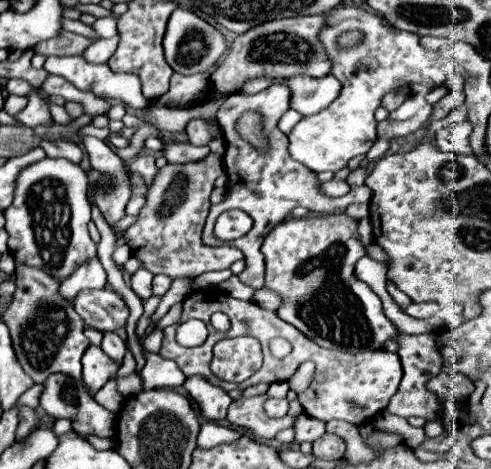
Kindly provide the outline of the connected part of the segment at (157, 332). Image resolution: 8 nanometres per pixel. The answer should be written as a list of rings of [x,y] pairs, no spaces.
[[[152,329],[144,339],[144,347],[148,351],[160,351],[160,343],[162,343],[162,329]]]

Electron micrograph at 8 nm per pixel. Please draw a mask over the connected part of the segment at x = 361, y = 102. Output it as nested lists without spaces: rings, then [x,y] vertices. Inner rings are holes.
[[[342,5],[338,9],[332,9],[328,13],[328,23],[326,29],[320,35],[330,59],[332,59],[332,75],[342,81],[342,93],[320,113],[304,117],[288,135],[290,139],[290,155],[292,159],[304,163],[312,171],[340,171],[348,165],[348,161],[356,155],[366,155],[366,151],[374,145],[376,141],[376,119],[374,111],[380,107],[380,99],[384,93],[396,89],[396,87],[408,87],[420,79],[420,63],[422,61],[412,61],[412,59],[426,59],[426,49],[420,45],[420,37],[408,31],[400,31],[392,27],[384,17],[376,13],[368,13],[362,7],[356,5]],[[346,31],[360,31],[364,39],[354,45],[354,47],[338,47],[338,37]]]

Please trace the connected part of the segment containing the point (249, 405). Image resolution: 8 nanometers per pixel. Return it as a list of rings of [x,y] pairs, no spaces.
[[[264,393],[264,397],[254,395],[254,397],[240,397],[232,401],[228,409],[228,421],[238,427],[254,431],[254,435],[262,439],[274,439],[276,433],[280,433],[282,429],[294,427],[298,417],[292,417],[292,415],[284,415],[280,419],[268,419],[262,399],[264,401],[270,399],[270,395]]]

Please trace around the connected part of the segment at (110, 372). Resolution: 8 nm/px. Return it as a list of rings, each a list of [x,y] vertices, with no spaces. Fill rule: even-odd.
[[[90,345],[82,357],[82,379],[90,387],[90,393],[94,395],[104,387],[104,383],[116,375],[122,363],[116,363],[114,359],[108,359],[104,355],[102,347]]]

